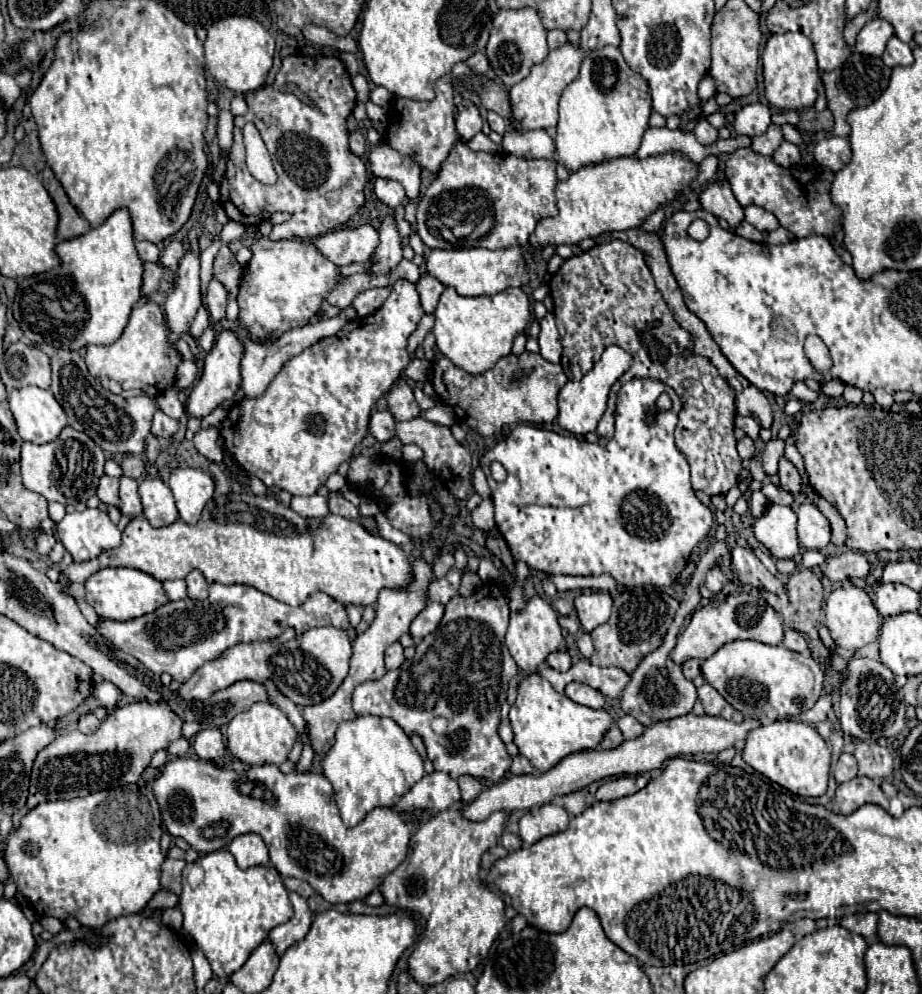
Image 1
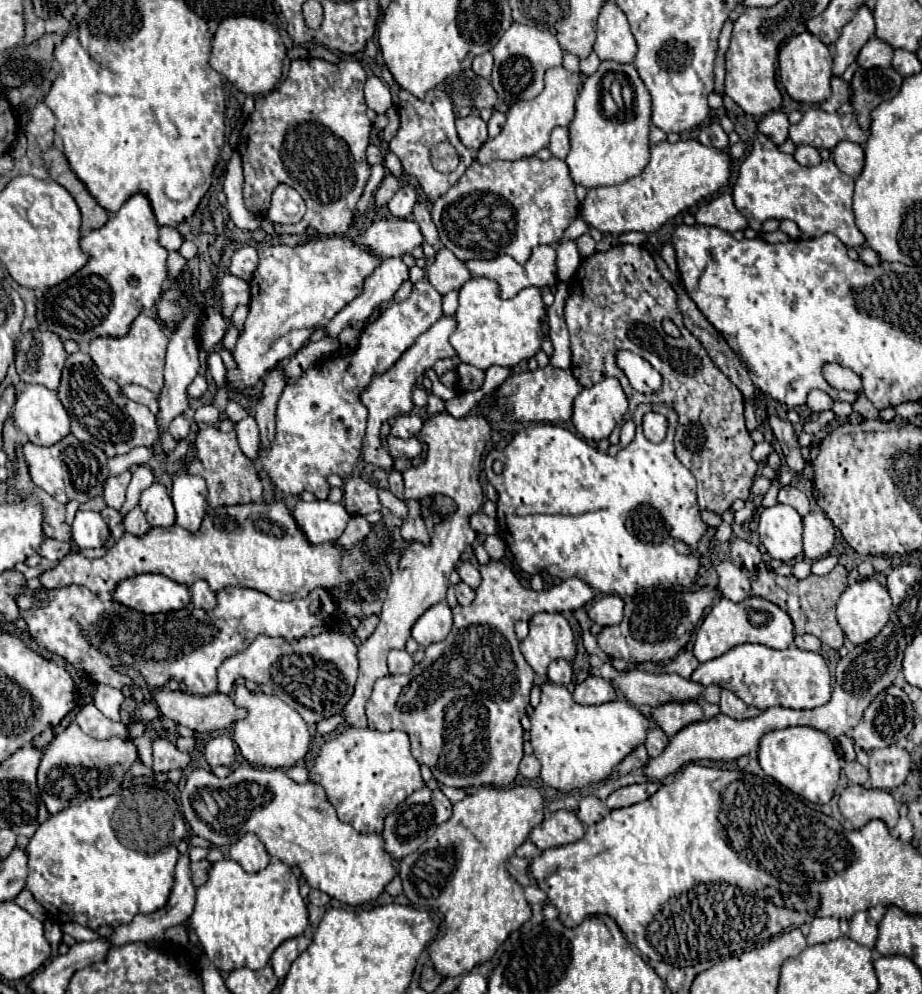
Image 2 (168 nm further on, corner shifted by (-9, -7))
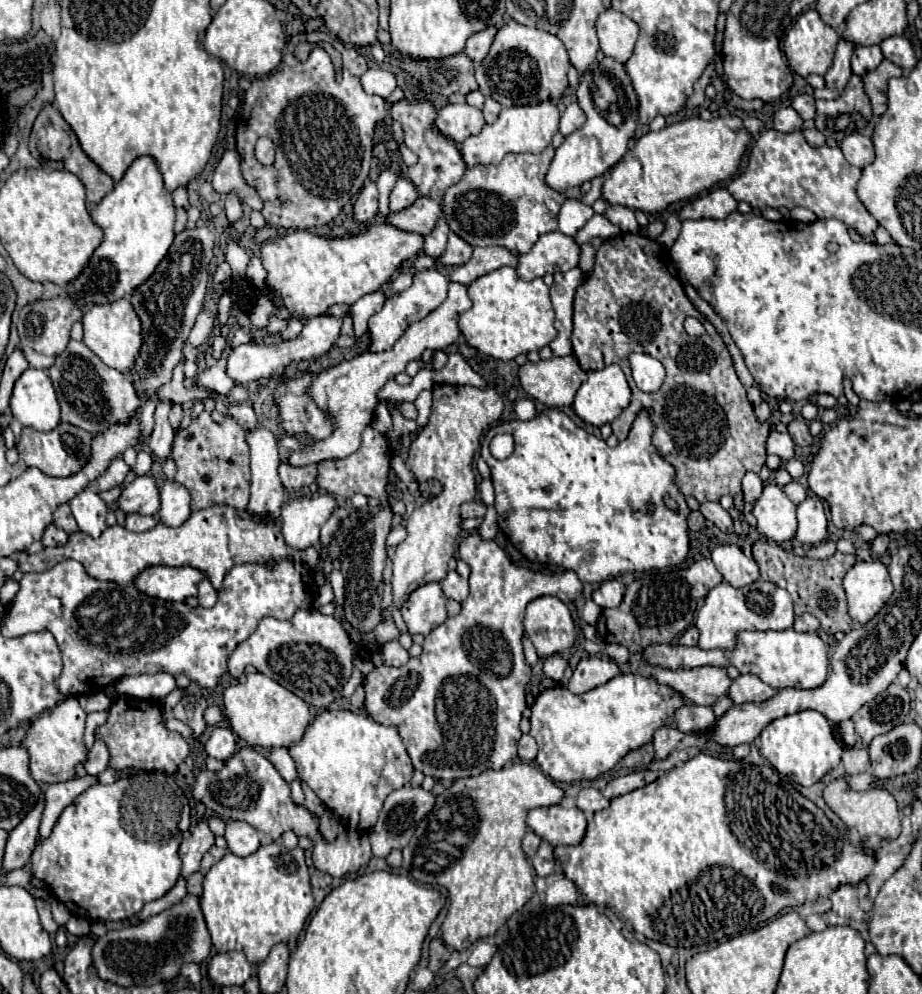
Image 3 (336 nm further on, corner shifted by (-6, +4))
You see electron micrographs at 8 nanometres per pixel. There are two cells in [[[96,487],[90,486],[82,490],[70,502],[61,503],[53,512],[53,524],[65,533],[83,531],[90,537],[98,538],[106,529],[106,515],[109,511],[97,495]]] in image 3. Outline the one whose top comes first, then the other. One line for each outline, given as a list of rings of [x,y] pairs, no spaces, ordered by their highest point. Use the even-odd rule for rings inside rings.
[[[87,487],[69,502],[78,529],[95,538],[106,529],[106,515],[109,511],[107,503],[100,499],[97,492],[96,487]]]
[[[69,502],[61,503],[53,512],[53,524],[58,529],[63,529],[65,533],[71,534],[79,531],[78,525],[74,520]]]

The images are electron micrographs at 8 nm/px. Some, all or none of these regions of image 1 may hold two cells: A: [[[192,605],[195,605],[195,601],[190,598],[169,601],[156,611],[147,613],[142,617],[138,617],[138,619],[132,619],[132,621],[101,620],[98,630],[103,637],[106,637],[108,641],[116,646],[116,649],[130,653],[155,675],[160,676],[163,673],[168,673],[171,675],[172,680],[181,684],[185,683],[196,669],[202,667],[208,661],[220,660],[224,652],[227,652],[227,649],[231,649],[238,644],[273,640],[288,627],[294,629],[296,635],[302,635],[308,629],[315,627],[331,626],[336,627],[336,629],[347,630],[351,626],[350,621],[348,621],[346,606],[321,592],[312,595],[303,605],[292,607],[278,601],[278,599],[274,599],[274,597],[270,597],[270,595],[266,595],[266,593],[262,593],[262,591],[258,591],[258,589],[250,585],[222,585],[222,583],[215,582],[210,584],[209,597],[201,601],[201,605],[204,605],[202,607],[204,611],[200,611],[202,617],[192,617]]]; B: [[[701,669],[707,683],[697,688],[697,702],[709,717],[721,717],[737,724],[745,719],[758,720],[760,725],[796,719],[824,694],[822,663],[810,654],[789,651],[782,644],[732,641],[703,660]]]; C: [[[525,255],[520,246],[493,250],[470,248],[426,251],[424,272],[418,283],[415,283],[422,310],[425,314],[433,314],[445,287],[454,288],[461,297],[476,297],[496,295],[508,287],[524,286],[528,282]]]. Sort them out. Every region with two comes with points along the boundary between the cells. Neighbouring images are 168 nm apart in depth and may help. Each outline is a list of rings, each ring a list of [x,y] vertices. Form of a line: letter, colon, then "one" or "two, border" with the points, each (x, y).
A: one
B: two, border (707, 683), (726, 700), (745, 718)
C: two, border (423, 272), (433, 276), (445, 286)

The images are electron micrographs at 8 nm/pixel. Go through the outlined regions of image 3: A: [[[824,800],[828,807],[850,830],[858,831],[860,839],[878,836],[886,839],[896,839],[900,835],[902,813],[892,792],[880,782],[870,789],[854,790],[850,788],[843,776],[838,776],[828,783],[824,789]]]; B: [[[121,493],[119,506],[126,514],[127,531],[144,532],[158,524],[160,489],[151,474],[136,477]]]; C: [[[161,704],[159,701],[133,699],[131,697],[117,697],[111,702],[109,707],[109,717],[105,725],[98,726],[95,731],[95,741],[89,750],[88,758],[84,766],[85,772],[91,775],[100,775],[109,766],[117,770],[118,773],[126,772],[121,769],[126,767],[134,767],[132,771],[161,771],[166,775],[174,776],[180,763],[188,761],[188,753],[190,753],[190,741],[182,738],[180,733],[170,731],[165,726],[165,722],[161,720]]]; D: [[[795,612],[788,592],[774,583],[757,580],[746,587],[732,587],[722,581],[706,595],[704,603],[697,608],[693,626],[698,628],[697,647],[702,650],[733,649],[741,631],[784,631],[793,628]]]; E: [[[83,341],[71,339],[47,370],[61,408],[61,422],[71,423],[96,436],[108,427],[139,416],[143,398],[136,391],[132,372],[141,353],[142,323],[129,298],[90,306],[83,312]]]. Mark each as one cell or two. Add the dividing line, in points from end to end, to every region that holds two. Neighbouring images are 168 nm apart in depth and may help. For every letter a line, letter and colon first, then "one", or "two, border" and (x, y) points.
A: one
B: two, border (126, 514), (134, 511), (156, 517)
C: two, border (95, 736), (99, 735), (107, 746), (109, 765)
D: one
E: two, border (83, 341), (106, 364), (129, 374)

